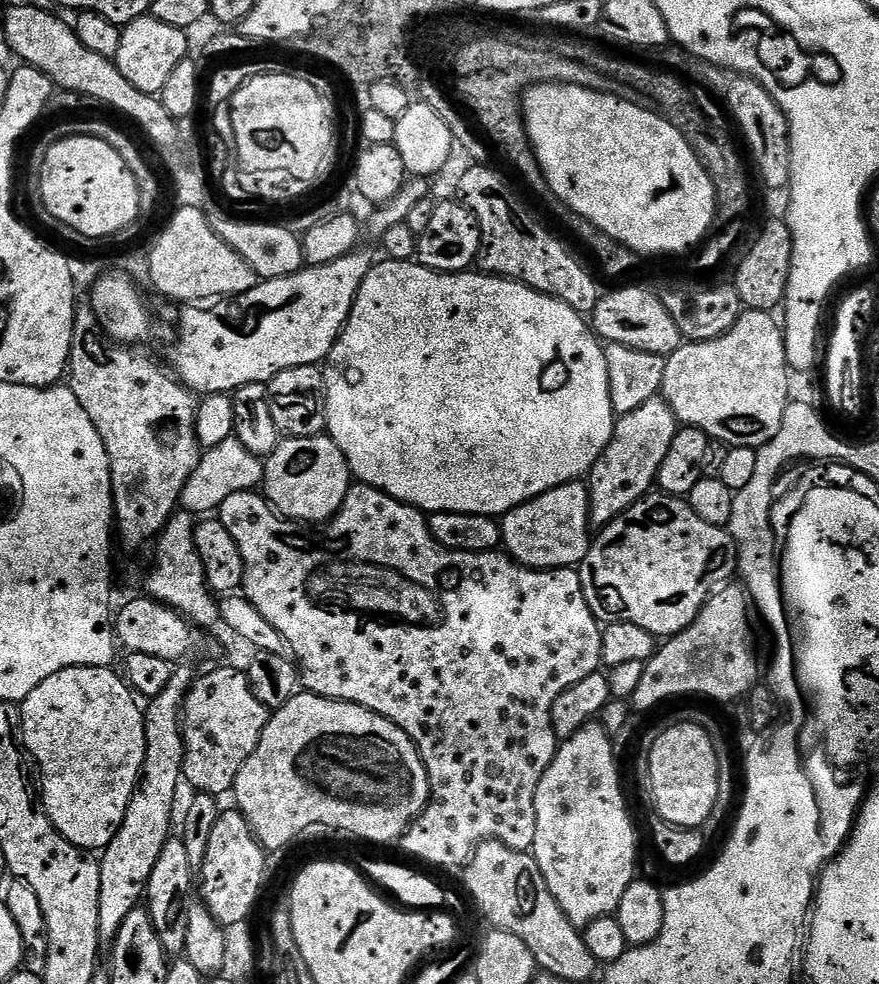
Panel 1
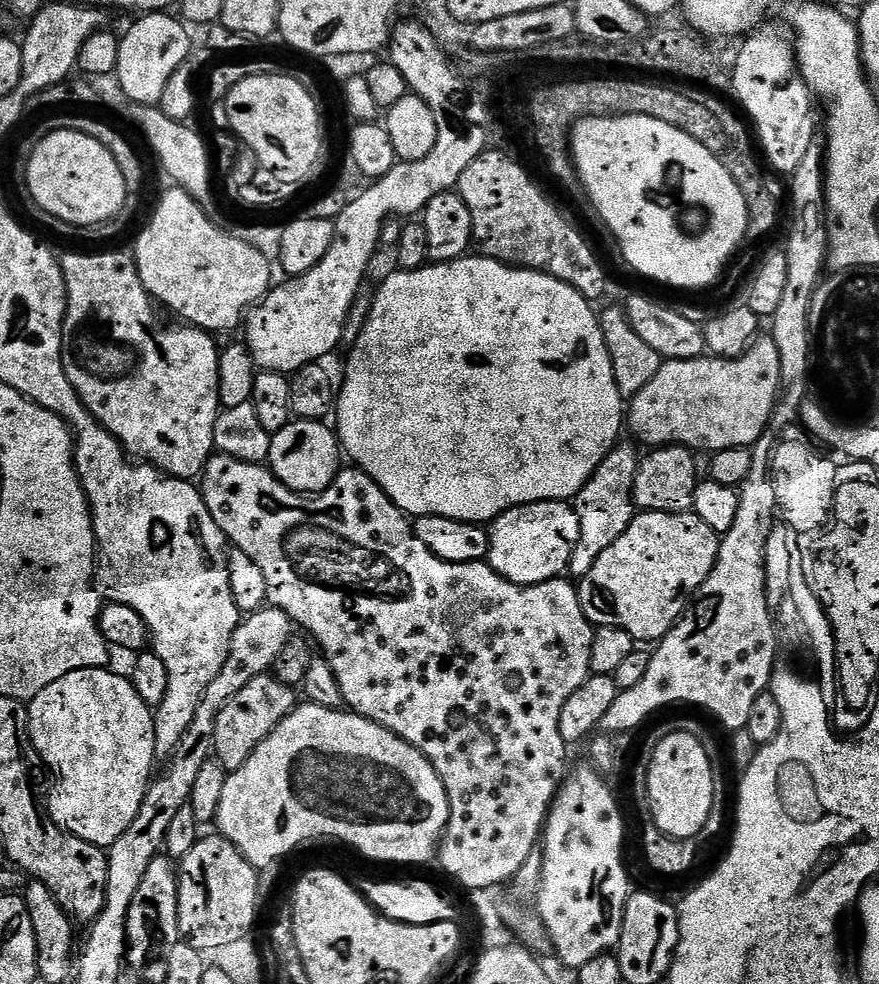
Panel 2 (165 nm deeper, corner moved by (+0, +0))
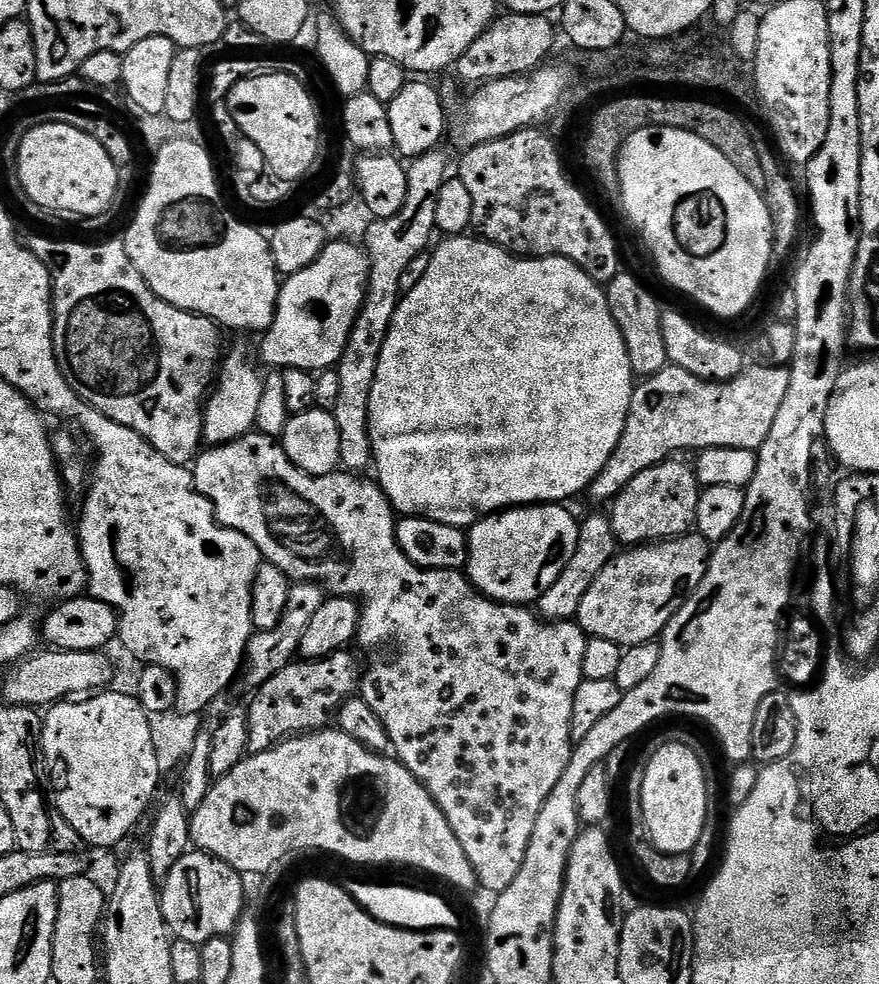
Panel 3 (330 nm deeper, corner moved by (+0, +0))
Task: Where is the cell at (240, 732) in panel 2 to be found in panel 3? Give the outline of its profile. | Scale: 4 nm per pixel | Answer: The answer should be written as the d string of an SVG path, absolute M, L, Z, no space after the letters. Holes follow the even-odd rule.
M341 650L324 660L293 662L255 689L253 696L256 697L246 711L248 752L266 752L282 740L327 729L333 723L336 712L357 691L360 683L362 668L356 665L350 653Z

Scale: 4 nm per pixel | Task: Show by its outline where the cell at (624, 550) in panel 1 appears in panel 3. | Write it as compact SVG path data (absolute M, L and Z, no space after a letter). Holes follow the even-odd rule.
M699 534L674 536L670 540L657 540L621 551L601 570L598 578L594 578L590 590L586 590L586 598L582 598L582 606L578 606L575 623L580 625L585 636L606 638L606 642L614 642L624 648L656 640L680 609L681 601L702 582L708 569L709 555L709 541Z

